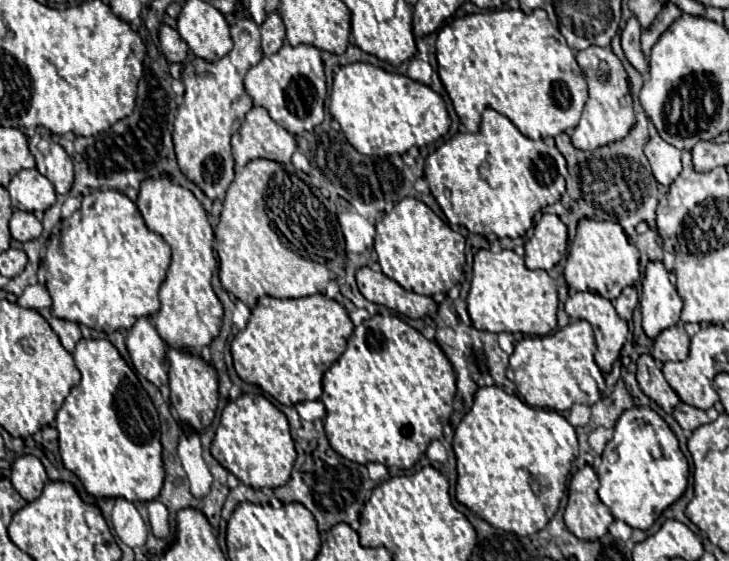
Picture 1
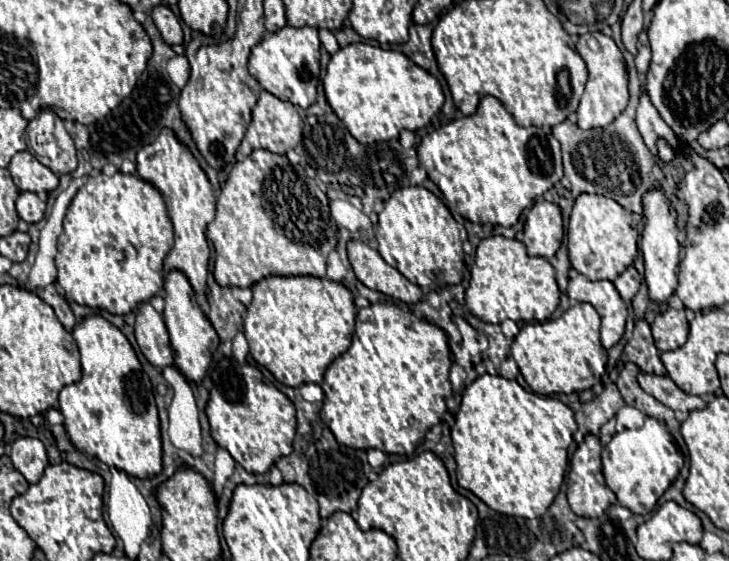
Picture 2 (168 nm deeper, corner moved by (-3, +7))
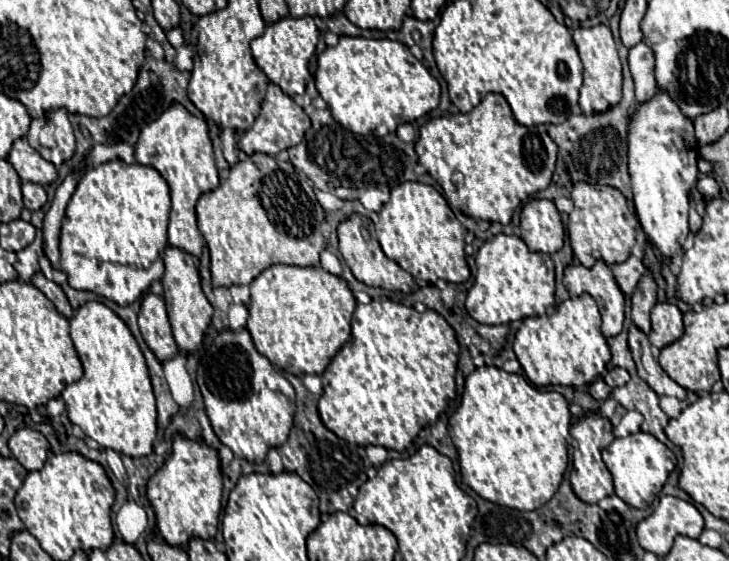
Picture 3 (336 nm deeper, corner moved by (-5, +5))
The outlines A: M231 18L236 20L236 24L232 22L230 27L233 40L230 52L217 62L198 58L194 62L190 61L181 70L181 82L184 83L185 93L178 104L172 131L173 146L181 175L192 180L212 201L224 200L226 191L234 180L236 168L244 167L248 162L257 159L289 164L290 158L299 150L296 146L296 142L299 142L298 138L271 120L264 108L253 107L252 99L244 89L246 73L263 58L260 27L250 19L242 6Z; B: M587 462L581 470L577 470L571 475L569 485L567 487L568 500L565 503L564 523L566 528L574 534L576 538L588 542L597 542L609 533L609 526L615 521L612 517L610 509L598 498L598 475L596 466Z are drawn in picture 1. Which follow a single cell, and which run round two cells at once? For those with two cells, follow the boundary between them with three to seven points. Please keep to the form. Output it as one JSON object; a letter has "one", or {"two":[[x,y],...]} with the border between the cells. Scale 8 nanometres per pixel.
{"A":{"two":[[252,106],[244,115],[237,130],[230,137],[230,149],[236,167]]},"B":"one"}

